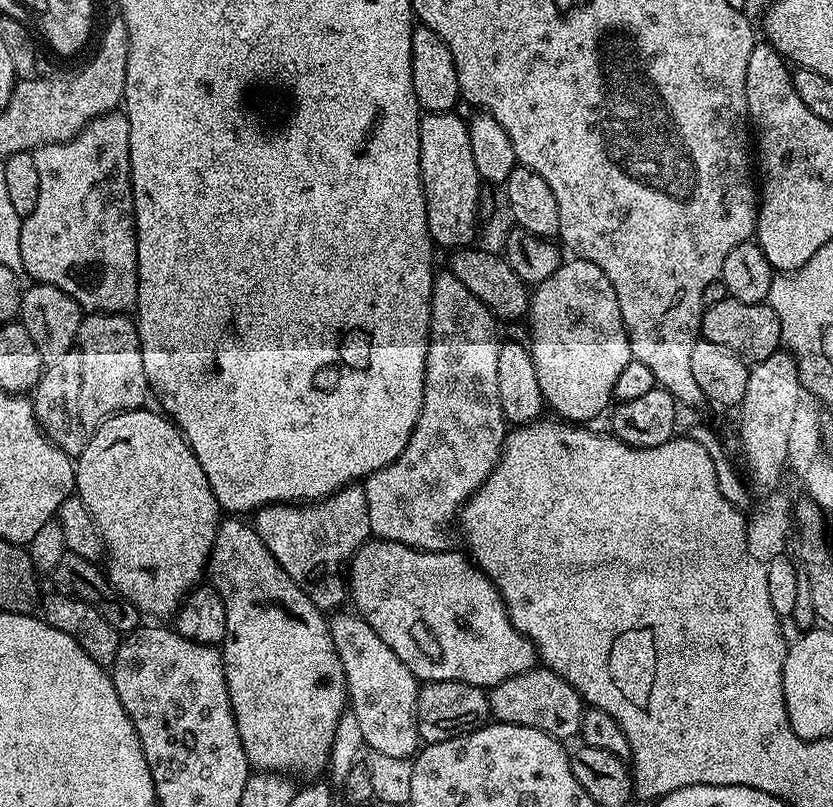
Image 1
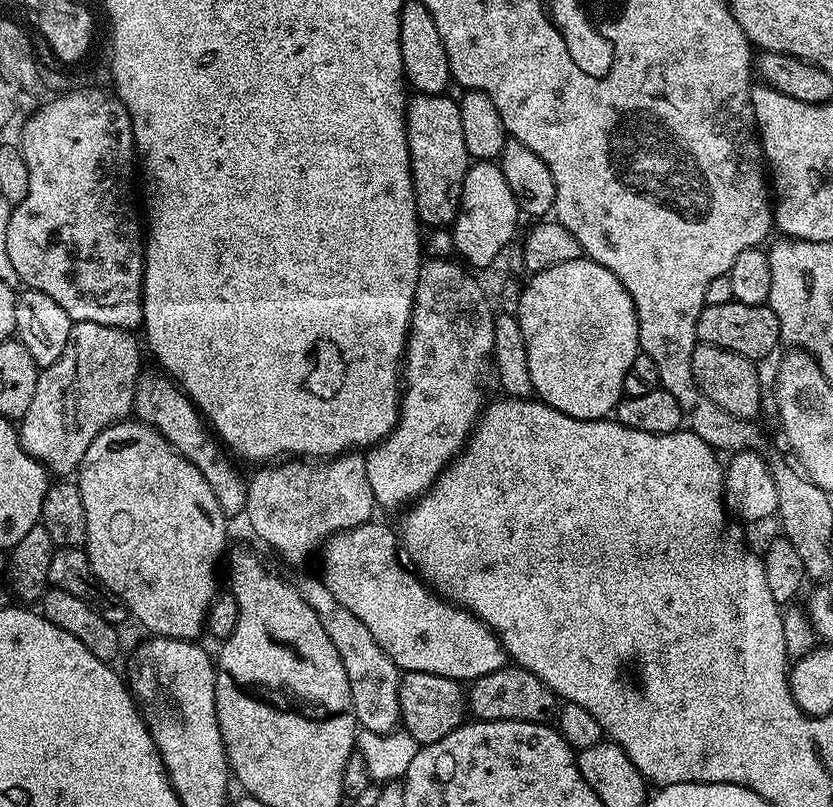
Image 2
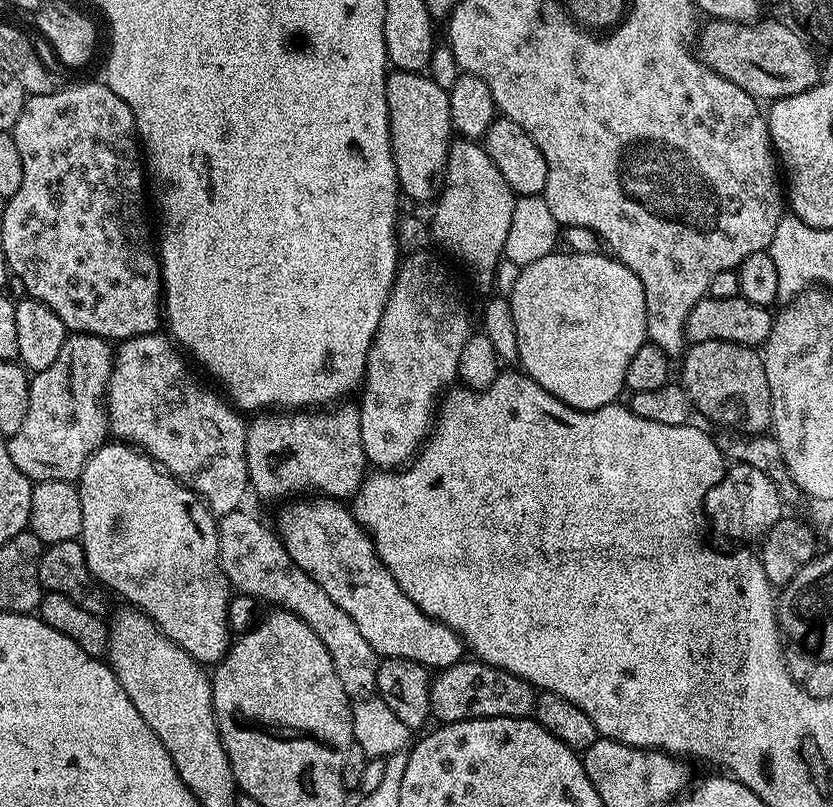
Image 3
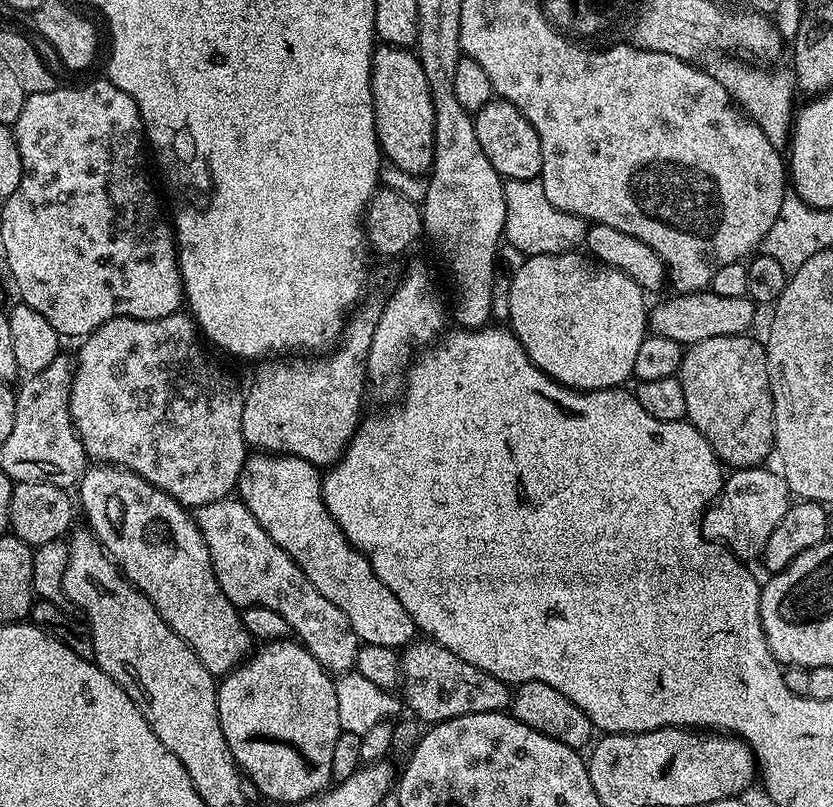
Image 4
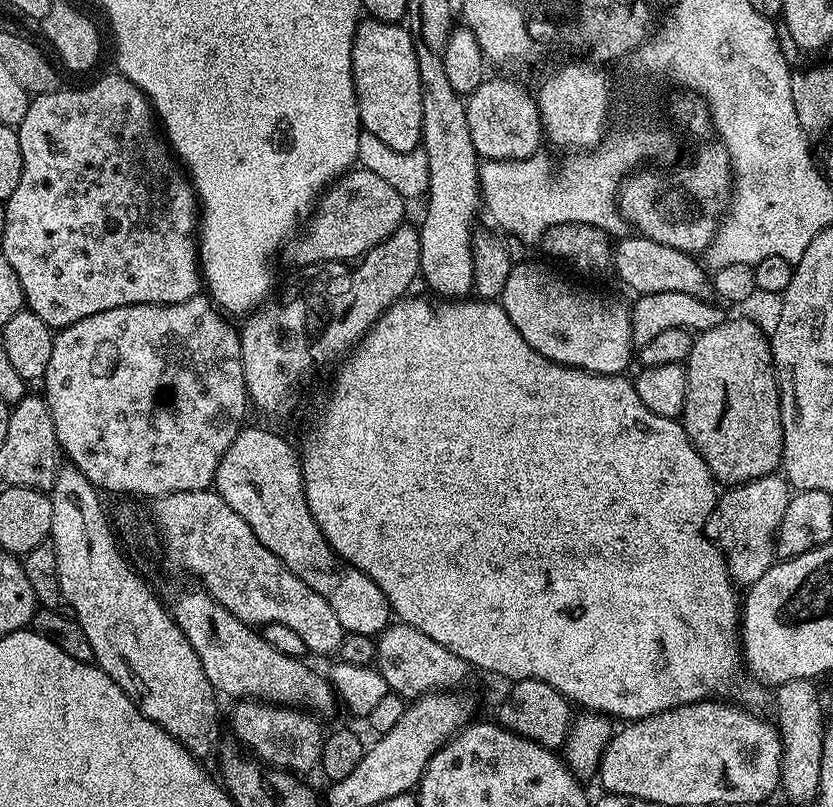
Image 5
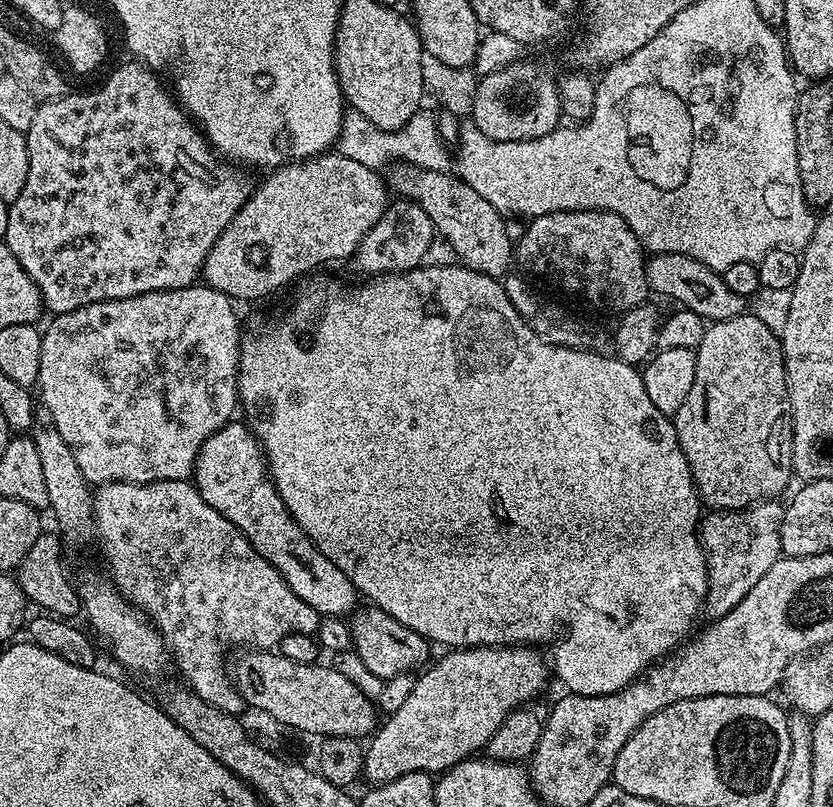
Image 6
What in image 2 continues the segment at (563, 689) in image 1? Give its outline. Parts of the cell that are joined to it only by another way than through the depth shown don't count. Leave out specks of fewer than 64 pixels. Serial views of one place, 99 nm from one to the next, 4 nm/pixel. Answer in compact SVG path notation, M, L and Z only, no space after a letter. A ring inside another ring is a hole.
M505 666L471 681L466 692L468 712L477 720L529 720L535 724L551 725L558 716L558 697L530 670Z

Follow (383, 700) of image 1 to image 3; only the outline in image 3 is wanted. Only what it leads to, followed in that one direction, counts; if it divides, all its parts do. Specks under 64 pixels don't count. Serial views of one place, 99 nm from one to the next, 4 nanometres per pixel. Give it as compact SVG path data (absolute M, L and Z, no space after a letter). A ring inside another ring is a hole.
M244 511L231 512L219 517L218 520L220 565L226 574L229 585L241 596L252 596L257 602L264 603L265 600L266 603L272 604L268 606L275 606L277 609L292 612L298 618L302 618L302 622L306 622L306 626L310 626L314 630L314 634L318 634L318 638L322 638L322 646L326 646L326 650L330 650L330 658L334 662L338 682L342 682L342 690L346 690L346 694L350 698L371 697L376 691L378 657L370 646L370 642L366 642L366 638L362 638L358 626L354 626L354 618L350 618L350 614L346 614L346 610L342 610L342 606L334 606L334 602L330 602L326 590L322 590L322 586L318 586L318 582L314 582L314 578L310 578L310 574L306 574L306 570L302 570L302 566L298 566L294 562L294 558L290 558L286 546L273 529L271 532L258 517L251 516L250 513Z

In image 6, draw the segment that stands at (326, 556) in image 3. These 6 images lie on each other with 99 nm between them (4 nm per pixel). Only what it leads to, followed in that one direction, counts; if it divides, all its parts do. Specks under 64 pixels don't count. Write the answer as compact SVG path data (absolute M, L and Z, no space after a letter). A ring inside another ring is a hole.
M236 423L223 424L213 436L202 442L194 469L196 489L210 506L214 506L214 510L218 510L218 514L222 514L222 518L234 522L234 526L242 530L250 546L254 546L254 550L258 550L258 554L282 574L286 586L290 586L306 606L321 616L347 617L358 607L355 586L334 562L330 562L330 558L326 558L326 554L318 550L318 546L314 546L302 526L294 522L278 494L276 483L272 481L260 441L247 423Z

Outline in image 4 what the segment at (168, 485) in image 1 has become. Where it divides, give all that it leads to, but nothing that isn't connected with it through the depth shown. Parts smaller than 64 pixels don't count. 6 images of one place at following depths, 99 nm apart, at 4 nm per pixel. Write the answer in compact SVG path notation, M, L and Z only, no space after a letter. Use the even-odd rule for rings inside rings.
M102 464L99 466L89 467L88 471L84 473L84 477L80 479L78 485L80 491L80 500L78 496L78 504L84 507L84 516L88 519L87 527L100 541L113 563L117 568L123 572L124 577L133 584L134 587L140 591L143 596L150 598L152 604L158 610L158 614L162 614L162 618L170 626L170 630L174 630L174 634L178 634L178 638L182 638L190 646L190 650L194 650L194 654L202 662L202 666L206 666L206 670L210 670L210 674L217 678L223 678L229 672L233 672L239 668L245 660L248 659L250 653L254 648L254 641L250 633L246 630L244 625L244 618L241 609L237 608L235 604L230 602L230 598L226 598L226 594L222 594L222 586L218 586L218 578L216 571L212 565L210 558L210 550L206 546L206 542L202 538L202 534L198 530L193 513L185 508L183 504L178 503L170 494L166 494L161 488L156 488L150 482L146 482L138 474L134 474L128 468L117 468L114 464Z

